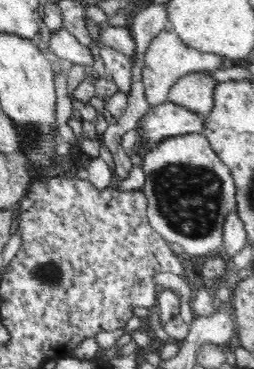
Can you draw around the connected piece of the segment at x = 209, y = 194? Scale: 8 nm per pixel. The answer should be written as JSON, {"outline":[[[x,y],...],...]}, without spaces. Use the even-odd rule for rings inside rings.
{"outline":[[[185,133],[155,143],[141,165],[147,180],[142,188],[148,202],[147,218],[155,232],[167,242],[181,246],[189,255],[223,251],[225,219],[236,207],[237,187],[232,174],[214,152],[203,133]]]}

